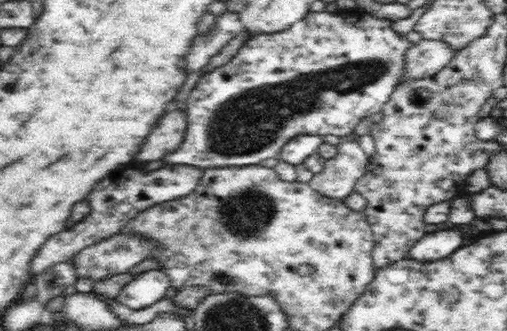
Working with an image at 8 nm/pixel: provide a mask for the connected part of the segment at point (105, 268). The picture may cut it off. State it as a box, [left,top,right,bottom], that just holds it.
[69,232,162,280]

